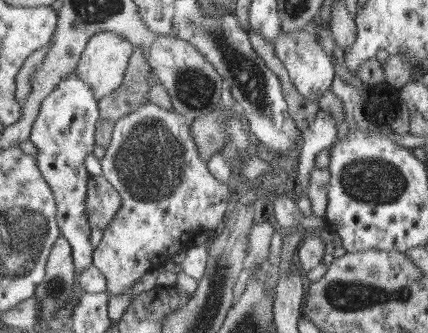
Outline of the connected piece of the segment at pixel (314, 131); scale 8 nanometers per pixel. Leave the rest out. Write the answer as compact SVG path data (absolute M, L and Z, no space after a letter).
M319 109L313 123L303 132L302 148L300 148L299 162L294 175L300 180L304 191L302 197L298 199L298 204L305 216L314 215L312 201L307 193L310 176L312 176L312 170L315 166L314 160L324 148L332 147L338 141L336 120L333 119L328 110Z

